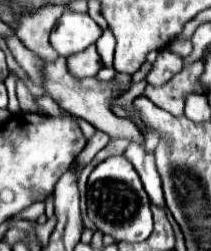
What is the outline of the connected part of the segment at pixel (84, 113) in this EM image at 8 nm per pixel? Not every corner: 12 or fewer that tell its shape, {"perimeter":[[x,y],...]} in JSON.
{"perimeter":[[67,60],[45,64],[45,92],[69,114],[111,138],[143,144],[137,122],[119,118],[109,102],[127,86],[69,76]]}

